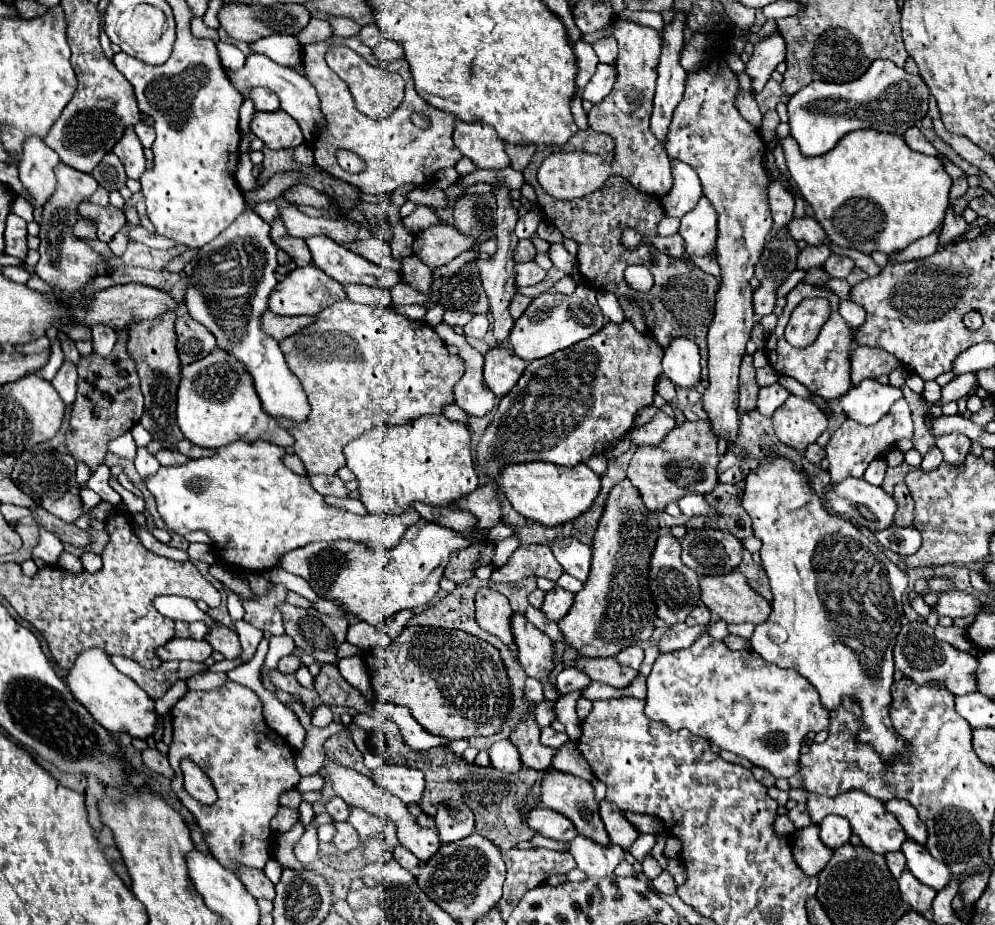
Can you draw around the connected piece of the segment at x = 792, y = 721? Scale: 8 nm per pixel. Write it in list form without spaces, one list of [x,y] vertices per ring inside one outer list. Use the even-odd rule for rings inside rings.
[[[701,635],[691,647],[675,653],[659,655],[653,671],[647,677],[647,705],[645,715],[653,721],[663,721],[673,731],[685,727],[697,737],[703,737],[725,751],[745,757],[757,767],[769,769],[775,777],[791,777],[801,769],[801,743],[809,733],[829,727],[829,713],[823,713],[819,695],[795,669],[783,669],[775,663],[763,661],[753,649],[731,651],[723,641]]]

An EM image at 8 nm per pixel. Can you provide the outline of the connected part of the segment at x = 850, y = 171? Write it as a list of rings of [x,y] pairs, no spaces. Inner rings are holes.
[[[855,131],[843,137],[831,153],[823,157],[803,157],[799,147],[791,137],[783,139],[785,161],[791,179],[795,181],[803,199],[811,205],[815,219],[827,233],[829,241],[837,243],[839,247],[857,249],[861,253],[871,255],[873,251],[881,251],[885,255],[895,255],[909,247],[909,243],[931,235],[933,231],[943,227],[945,211],[949,207],[949,191],[951,191],[951,177],[947,175],[943,163],[937,157],[915,153],[901,135],[893,133],[879,133],[879,131]]]

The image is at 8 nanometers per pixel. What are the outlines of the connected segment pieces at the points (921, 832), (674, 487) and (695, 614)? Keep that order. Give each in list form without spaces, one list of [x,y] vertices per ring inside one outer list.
[[[891,799],[891,801],[885,801],[883,805],[885,805],[885,809],[887,809],[889,813],[893,813],[893,815],[901,821],[907,837],[919,841],[921,845],[925,843],[925,839],[927,839],[927,835],[925,835],[925,833],[927,833],[927,831],[925,831],[925,825],[923,825],[923,821],[919,819],[917,809],[915,809],[909,801]]]
[[[685,421],[676,425],[657,447],[639,447],[627,467],[627,477],[641,493],[649,511],[665,511],[667,503],[677,503],[689,493],[707,495],[717,485],[719,465],[717,437],[709,421]]]
[[[697,605],[691,613],[689,613],[689,617],[687,617],[687,625],[707,625],[711,621],[711,611],[705,607],[705,605]]]

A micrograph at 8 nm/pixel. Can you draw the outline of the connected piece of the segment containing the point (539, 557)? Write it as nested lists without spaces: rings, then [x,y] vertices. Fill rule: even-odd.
[[[529,545],[529,547],[519,547],[503,567],[497,567],[493,571],[491,579],[513,583],[527,575],[537,575],[537,577],[547,577],[551,581],[557,581],[563,575],[563,567],[553,557],[549,547]]]

